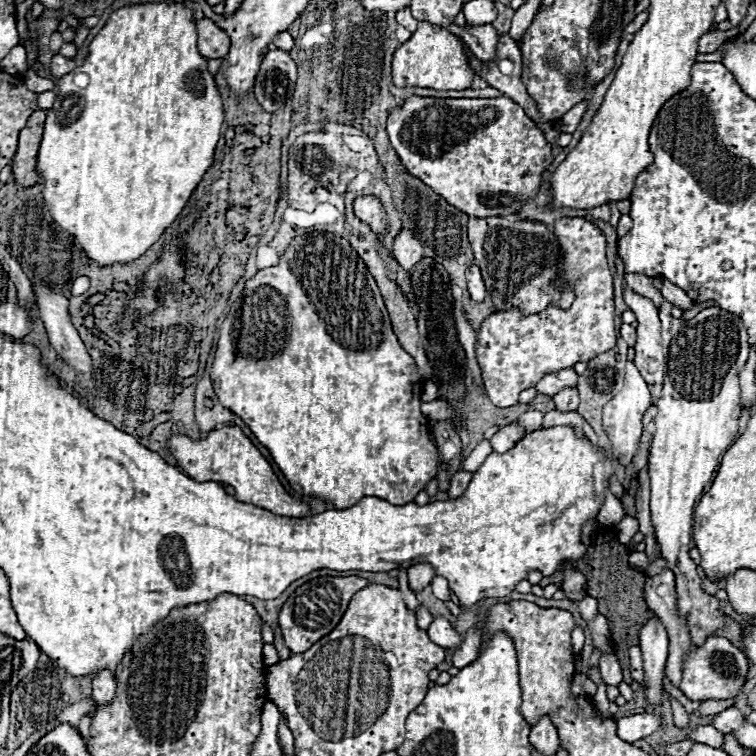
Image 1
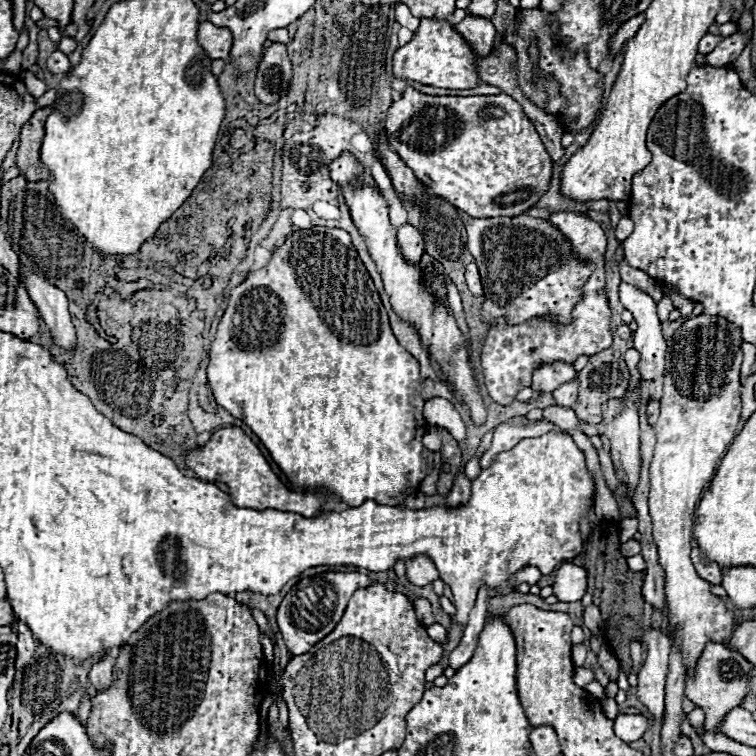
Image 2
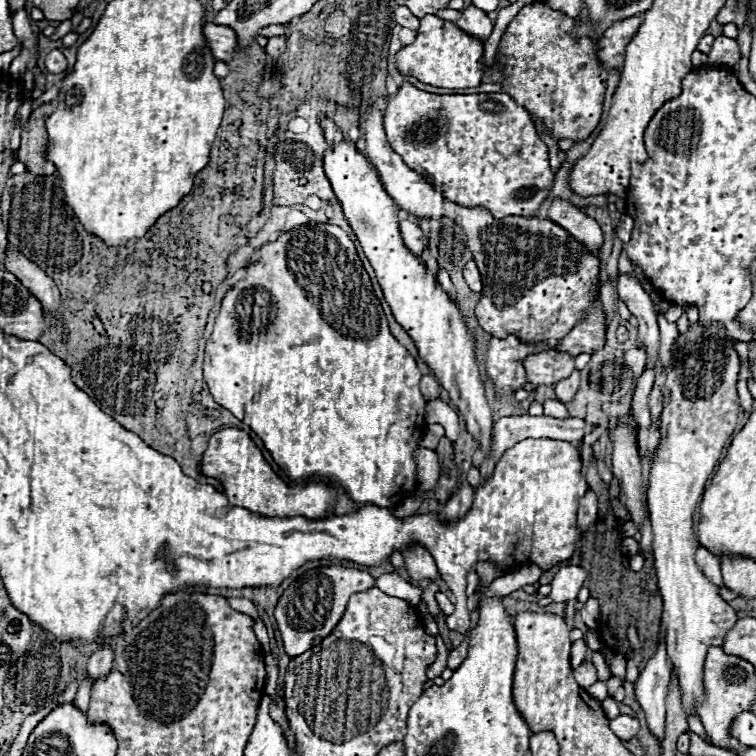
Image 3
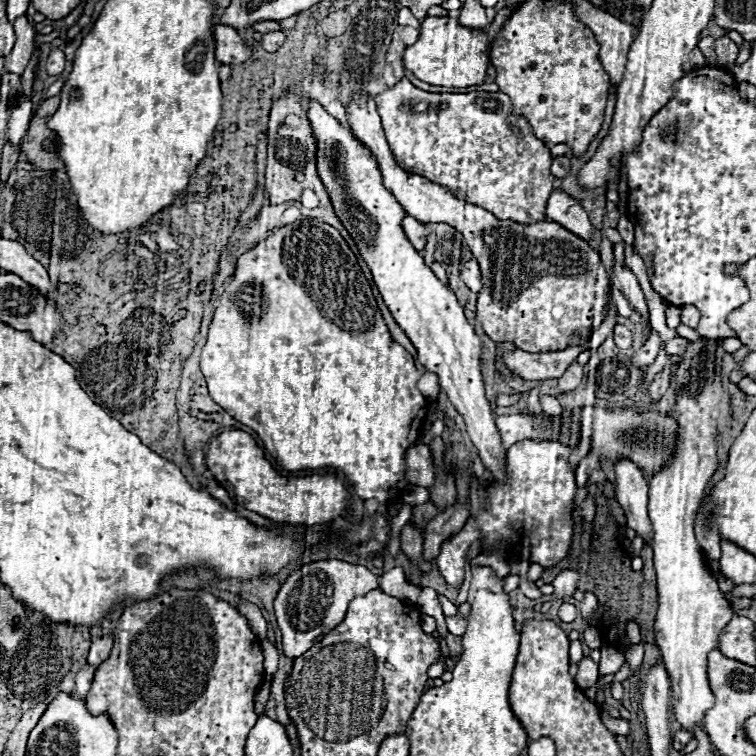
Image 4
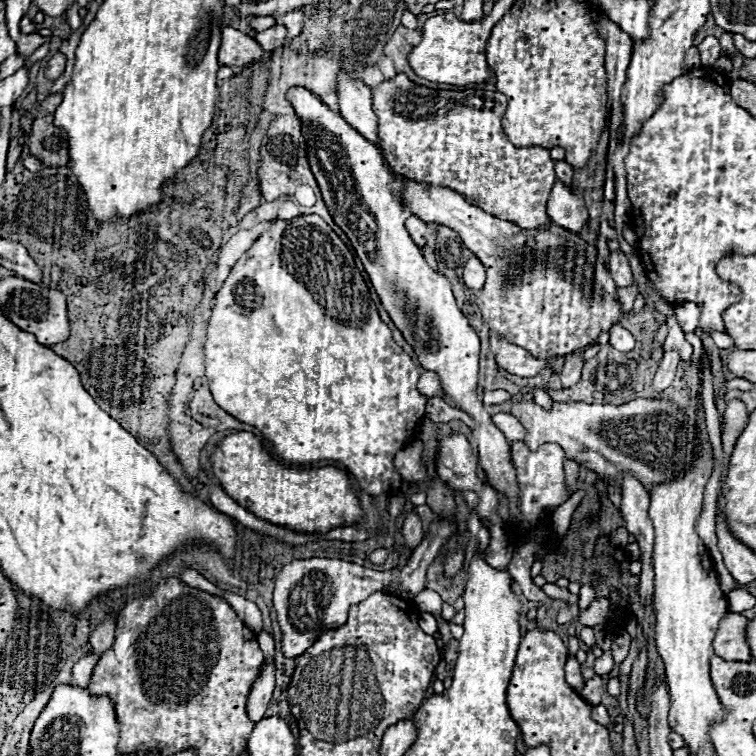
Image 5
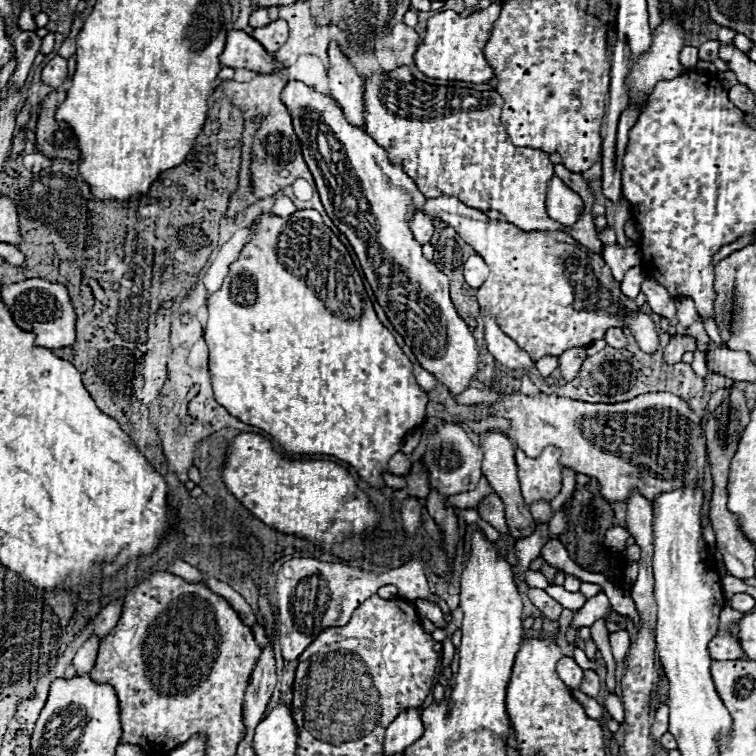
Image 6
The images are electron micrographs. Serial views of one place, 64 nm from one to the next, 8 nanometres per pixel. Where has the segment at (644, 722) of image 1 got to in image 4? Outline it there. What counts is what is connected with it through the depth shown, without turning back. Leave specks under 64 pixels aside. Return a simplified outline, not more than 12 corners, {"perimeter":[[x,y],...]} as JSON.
{"perimeter":[[604,710],[602,722],[616,736],[628,736],[632,730],[630,720],[612,718]]}

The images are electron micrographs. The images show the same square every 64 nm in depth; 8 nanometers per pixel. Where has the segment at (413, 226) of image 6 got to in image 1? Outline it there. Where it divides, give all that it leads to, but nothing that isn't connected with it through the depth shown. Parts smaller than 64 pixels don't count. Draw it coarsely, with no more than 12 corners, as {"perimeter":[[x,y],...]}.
{"perimeter":[[410,230],[394,238],[396,262],[406,270],[422,260],[422,244]]}

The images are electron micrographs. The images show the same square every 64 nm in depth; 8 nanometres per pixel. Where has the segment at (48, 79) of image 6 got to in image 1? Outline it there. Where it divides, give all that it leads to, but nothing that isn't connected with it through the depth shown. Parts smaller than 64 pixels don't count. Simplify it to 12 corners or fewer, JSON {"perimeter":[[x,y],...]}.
{"perimeter":[[54,56],[50,72],[56,78],[70,74],[76,68],[74,60]]}

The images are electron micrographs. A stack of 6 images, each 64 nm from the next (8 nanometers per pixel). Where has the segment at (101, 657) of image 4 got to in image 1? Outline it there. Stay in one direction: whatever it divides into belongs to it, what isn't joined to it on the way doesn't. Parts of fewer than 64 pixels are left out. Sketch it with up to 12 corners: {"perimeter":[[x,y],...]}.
{"perimeter":[[108,670],[92,678],[92,700],[110,704],[116,682]]}

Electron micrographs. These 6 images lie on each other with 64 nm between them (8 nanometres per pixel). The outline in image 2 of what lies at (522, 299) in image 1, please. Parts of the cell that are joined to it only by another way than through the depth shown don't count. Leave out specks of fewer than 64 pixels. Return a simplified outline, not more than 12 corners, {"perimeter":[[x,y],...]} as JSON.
{"perimeter":[[470,218],[482,316],[570,322],[594,268],[550,222]]}

